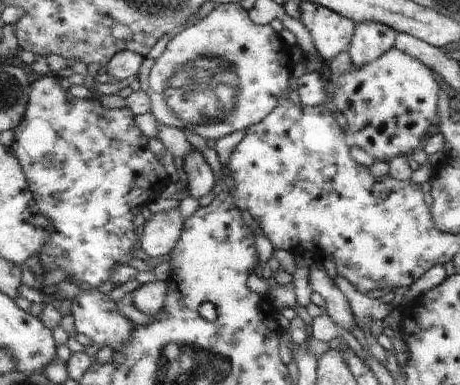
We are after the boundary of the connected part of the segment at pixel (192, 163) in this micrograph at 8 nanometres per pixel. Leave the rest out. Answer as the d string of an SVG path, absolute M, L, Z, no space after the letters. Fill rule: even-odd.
M192 150L188 155L185 155L184 169L187 173L191 197L200 199L214 189L216 175L200 151Z

